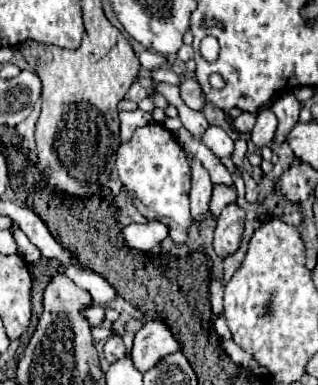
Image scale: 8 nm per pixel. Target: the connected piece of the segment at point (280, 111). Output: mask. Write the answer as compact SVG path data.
M284 93L274 103L270 105L274 115L278 117L278 129L276 129L276 141L284 141L290 129L298 123L298 111L300 111L300 101L292 93Z

